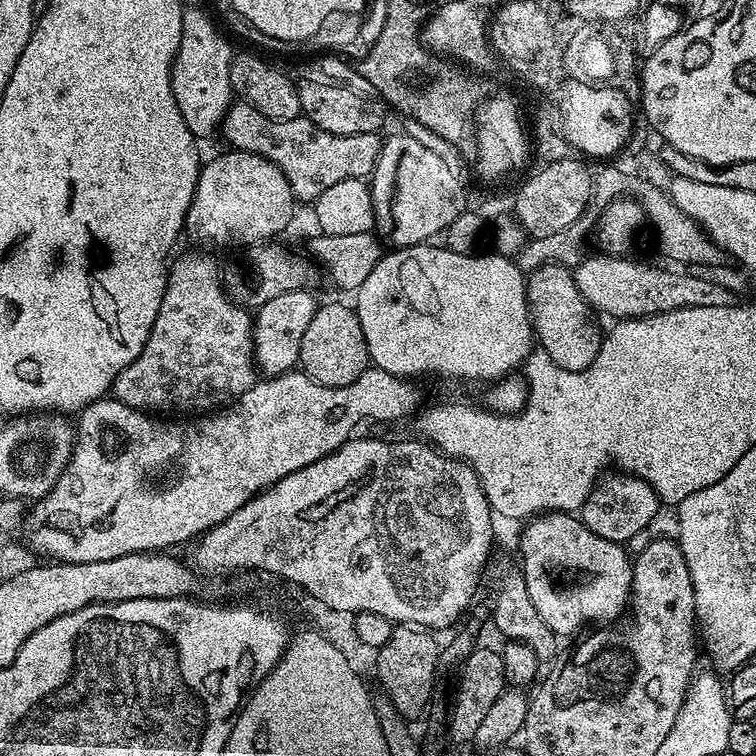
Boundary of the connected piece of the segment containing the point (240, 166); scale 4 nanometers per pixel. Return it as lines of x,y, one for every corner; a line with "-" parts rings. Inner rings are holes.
224,150
221,156
216,156
212,161
205,163
200,170
200,177
196,183
194,190
194,198
190,202
190,210
188,211
188,219
186,221
187,235
192,235
194,239
201,240
201,245
212,246
208,244
244,244
243,246
251,246
254,244
262,244
271,241
288,223
292,220
292,204
294,205
294,197
290,190
290,182
286,182
286,174
282,174
282,170
278,170
278,166
274,166
274,162
270,162
266,158
256,156
252,152
238,152
235,150

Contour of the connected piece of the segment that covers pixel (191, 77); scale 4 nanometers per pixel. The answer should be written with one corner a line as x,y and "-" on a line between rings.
187,7
182,20
182,42
171,64
171,89
187,128
197,139
212,135
221,127
234,100
230,82
230,62
234,55
229,40
204,12

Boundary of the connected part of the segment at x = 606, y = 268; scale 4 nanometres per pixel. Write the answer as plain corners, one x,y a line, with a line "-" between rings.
611,254
589,255
583,263
576,266
573,276
579,292
588,307
597,313
605,312
617,321
638,319
641,316
662,314
670,310
682,310
694,306
734,306
738,303
735,296
724,284
716,280
707,280
707,275
683,276
683,271
667,272
664,268
655,268
652,264
639,264
624,256

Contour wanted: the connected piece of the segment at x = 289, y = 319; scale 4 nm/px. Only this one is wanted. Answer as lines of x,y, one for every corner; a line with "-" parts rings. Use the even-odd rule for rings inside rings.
309,289
284,291
257,309
252,321
255,366
265,377
281,376
299,365
302,337
310,327
310,321
319,308
318,300

